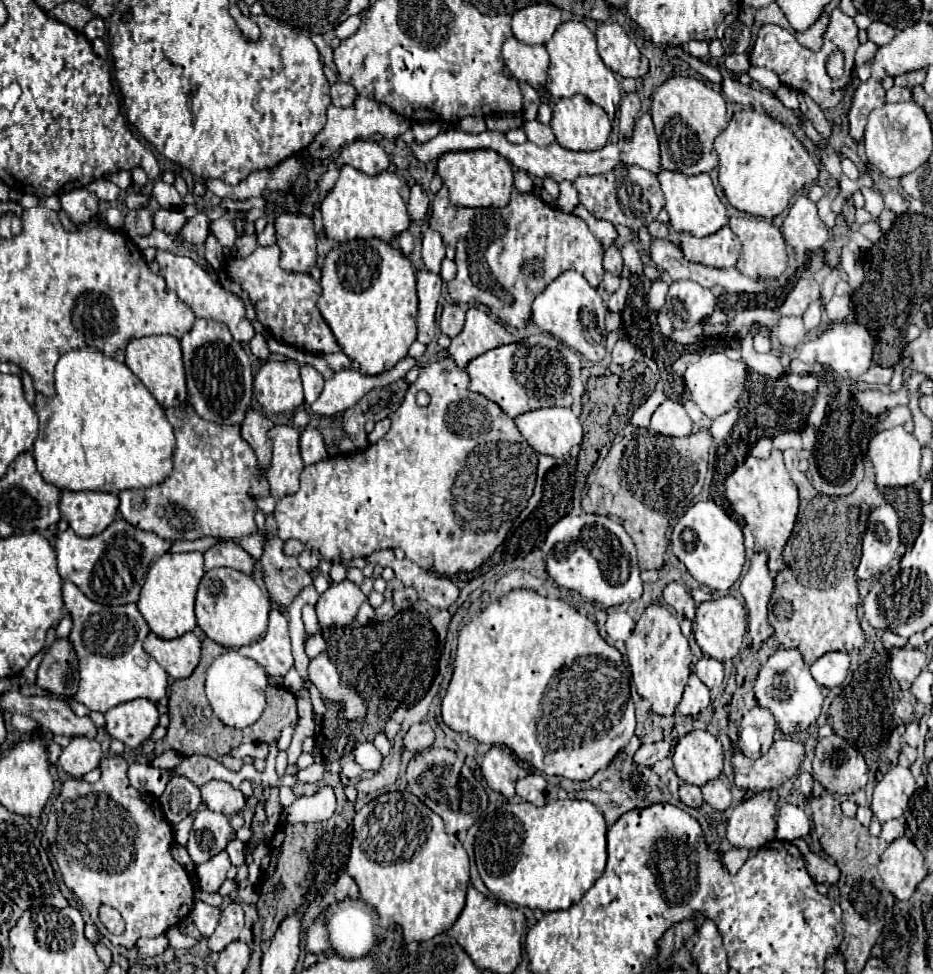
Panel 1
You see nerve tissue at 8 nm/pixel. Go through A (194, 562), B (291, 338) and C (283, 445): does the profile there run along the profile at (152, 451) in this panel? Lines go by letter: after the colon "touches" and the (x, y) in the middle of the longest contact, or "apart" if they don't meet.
A: apart
B: apart
C: apart

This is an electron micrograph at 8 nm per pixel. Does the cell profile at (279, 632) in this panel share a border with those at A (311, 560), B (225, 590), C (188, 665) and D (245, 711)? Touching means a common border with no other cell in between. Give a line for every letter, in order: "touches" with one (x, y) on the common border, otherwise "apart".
A: apart
B: touches (262, 636)
C: apart
D: touches (256, 661)

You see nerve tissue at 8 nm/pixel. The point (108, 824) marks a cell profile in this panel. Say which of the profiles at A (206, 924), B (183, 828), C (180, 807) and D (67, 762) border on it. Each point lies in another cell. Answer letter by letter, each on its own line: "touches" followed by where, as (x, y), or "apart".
A: touches (193, 907)
B: touches (173, 834)
C: touches (163, 813)
D: touches (75, 777)

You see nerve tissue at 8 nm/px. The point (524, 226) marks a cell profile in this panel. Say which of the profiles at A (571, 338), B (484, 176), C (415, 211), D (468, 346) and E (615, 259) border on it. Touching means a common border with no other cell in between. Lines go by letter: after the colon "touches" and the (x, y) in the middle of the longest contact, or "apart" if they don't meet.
A: touches (552, 281)
B: touches (476, 207)
C: touches (429, 204)
D: touches (492, 315)
E: touches (602, 261)

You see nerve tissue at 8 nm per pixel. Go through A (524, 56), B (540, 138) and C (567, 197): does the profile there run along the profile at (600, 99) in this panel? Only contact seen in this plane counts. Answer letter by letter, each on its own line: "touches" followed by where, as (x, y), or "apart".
A: touches (548, 65)
B: apart
C: apart

